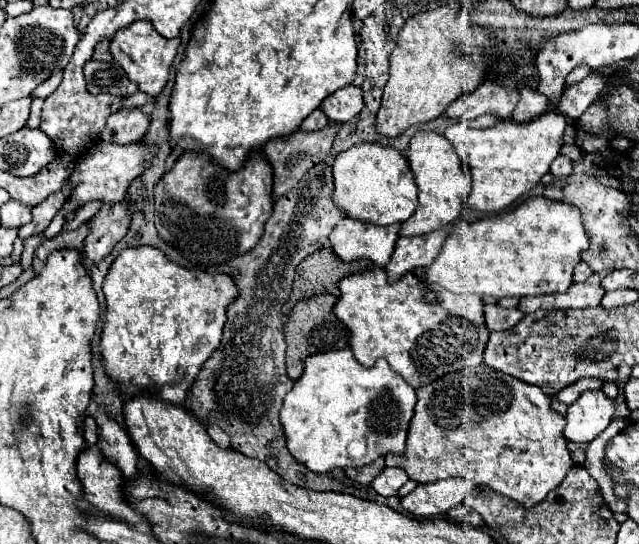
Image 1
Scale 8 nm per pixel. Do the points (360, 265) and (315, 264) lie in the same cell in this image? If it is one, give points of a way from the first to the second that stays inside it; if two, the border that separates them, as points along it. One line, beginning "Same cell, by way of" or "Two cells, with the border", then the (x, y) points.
Same cell, by way of (318, 264)

